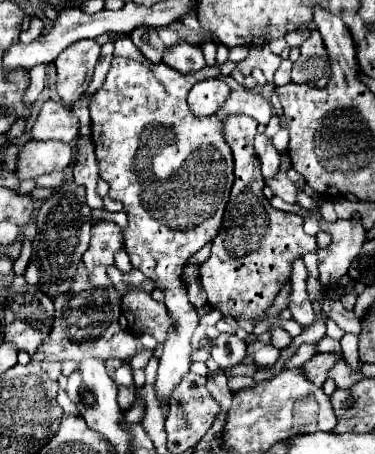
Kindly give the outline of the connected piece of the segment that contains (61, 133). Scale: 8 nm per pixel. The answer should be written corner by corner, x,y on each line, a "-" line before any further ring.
48,100
42,104
38,116
34,118
32,138
72,142
78,136
78,130
80,130
78,118
60,102

